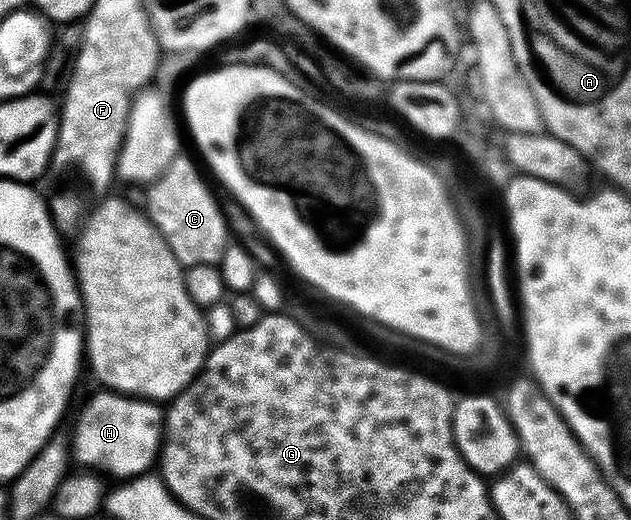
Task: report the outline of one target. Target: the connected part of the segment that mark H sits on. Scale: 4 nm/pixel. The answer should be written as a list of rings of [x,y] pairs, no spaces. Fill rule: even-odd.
[[[98,391],[87,401],[75,425],[71,453],[76,466],[121,479],[146,474],[156,464],[165,432],[165,413],[154,401],[129,397],[114,391]]]

